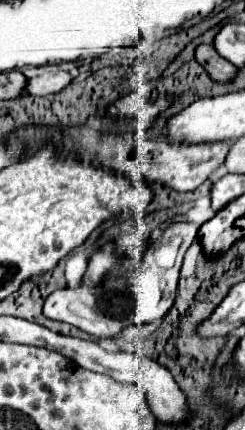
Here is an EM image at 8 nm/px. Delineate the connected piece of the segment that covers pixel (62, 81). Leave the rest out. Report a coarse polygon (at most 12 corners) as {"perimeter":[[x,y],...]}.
{"perimeter":[[50,70],[30,78],[26,94],[56,94],[72,84],[66,70]]}

